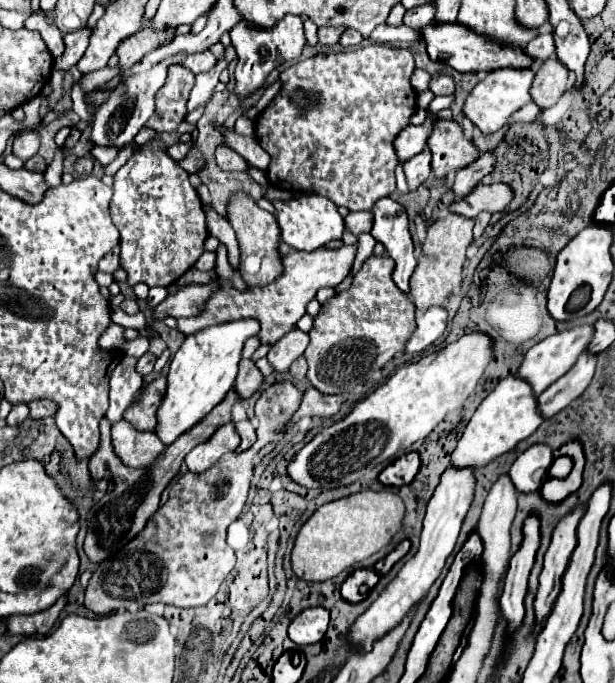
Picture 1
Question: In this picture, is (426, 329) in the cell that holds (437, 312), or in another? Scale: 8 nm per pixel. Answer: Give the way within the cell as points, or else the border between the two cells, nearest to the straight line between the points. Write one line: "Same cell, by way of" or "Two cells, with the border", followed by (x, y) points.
Same cell, by way of (426, 328)

